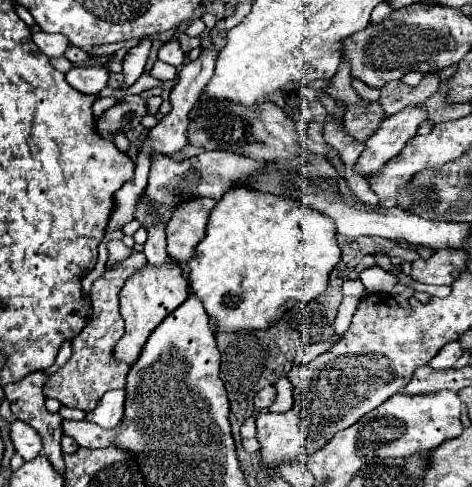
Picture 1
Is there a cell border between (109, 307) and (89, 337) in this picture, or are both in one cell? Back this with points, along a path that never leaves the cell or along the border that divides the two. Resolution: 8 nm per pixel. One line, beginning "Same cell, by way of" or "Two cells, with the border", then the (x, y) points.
Same cell, by way of (115, 309), (97, 333)

